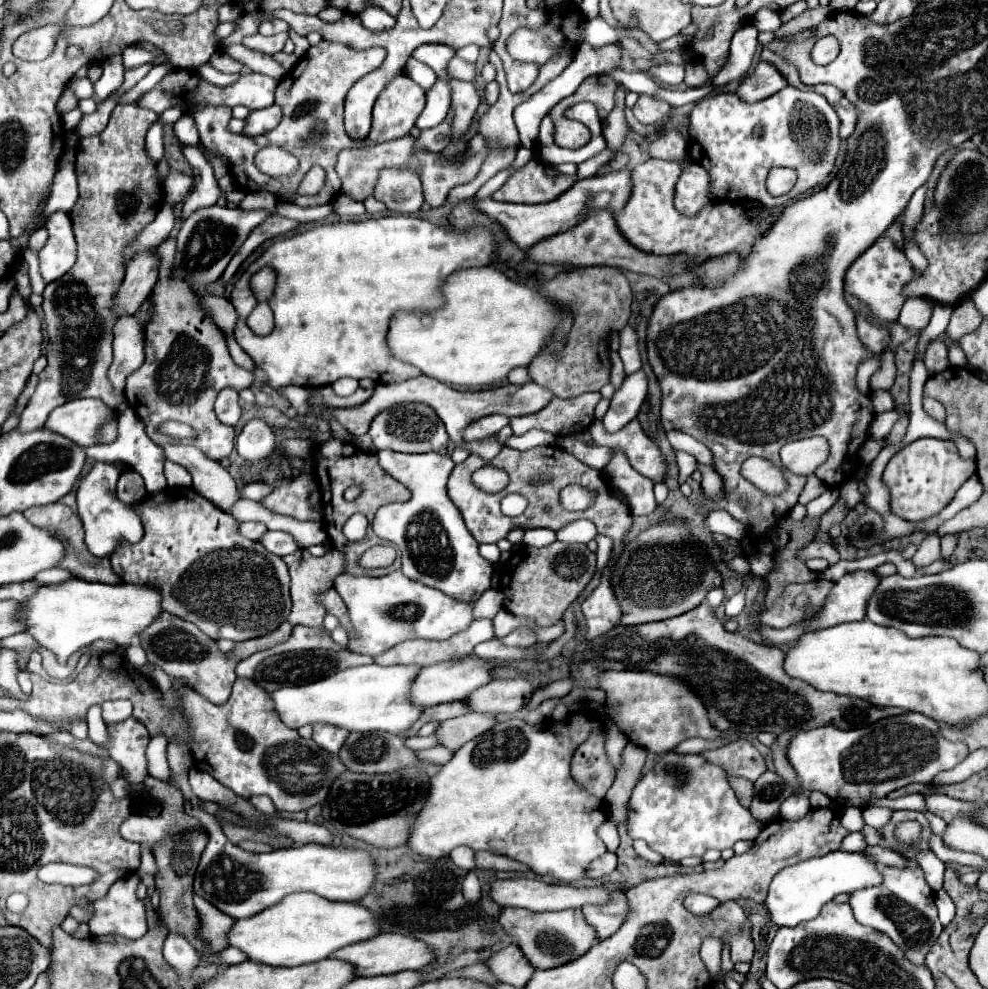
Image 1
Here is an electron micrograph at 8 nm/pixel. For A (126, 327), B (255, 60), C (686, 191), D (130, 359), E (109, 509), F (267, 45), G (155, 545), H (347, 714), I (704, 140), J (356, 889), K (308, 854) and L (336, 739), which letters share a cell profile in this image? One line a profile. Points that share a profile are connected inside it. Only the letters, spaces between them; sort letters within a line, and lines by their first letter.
A D
B
C
E
F
G
H
I
J K
L

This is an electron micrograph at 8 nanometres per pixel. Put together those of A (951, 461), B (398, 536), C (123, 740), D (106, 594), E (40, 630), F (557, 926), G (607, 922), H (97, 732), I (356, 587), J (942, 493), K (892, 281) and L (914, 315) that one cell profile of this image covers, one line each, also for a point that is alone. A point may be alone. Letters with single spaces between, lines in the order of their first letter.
A J
B
C
D E
F
G
H
I
K
L

